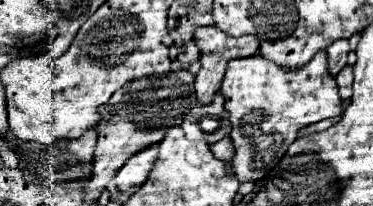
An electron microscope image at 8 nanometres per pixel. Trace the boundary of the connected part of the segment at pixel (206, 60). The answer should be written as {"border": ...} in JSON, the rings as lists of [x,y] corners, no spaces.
{"border":[[[200,26],[194,32],[194,44],[200,48],[200,72],[194,80],[196,100],[208,104],[218,92],[226,62],[232,58],[244,58],[258,52],[258,38],[252,34],[246,36],[226,36],[216,26]]]}

